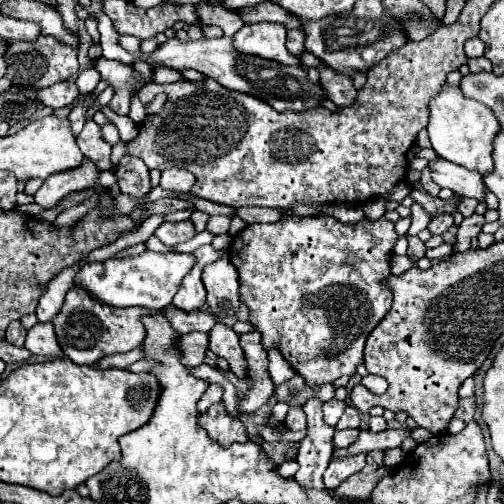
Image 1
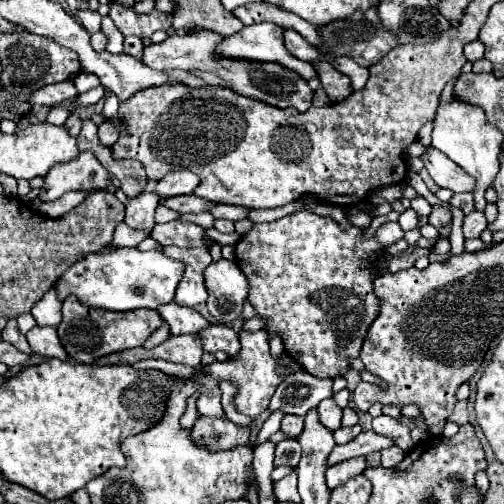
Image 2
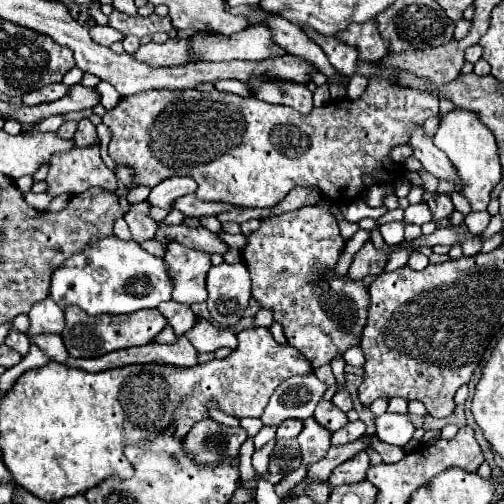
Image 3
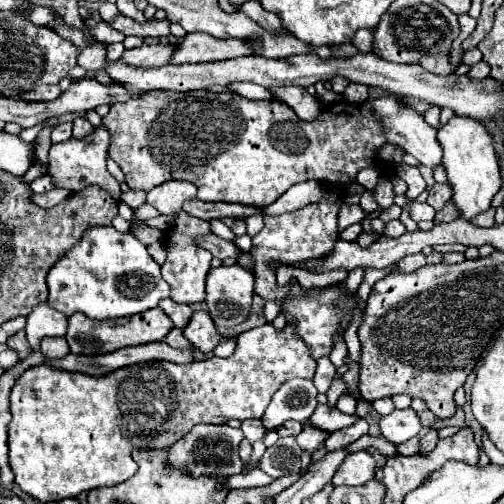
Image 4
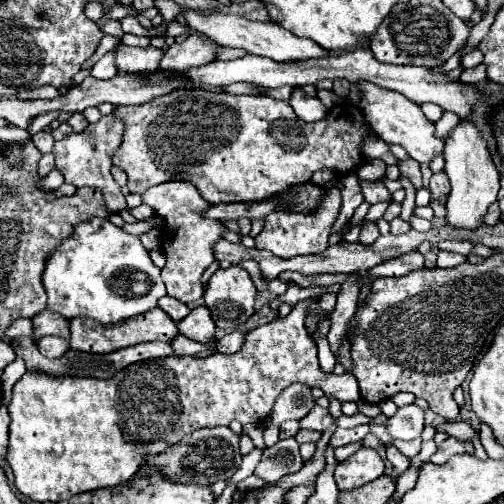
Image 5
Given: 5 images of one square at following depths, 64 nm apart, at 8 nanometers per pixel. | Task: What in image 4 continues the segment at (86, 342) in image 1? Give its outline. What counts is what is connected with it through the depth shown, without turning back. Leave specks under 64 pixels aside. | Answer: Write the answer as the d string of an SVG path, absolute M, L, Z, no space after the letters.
M160 308L146 310L146 312L130 316L130 318L104 320L104 322L92 320L92 318L88 318L88 316L78 312L76 316L68 318L66 340L70 344L70 352L86 354L86 356L96 356L96 354L108 354L108 352L114 352L114 350L126 348L126 346L138 346L138 344L148 344L148 342L164 340L172 328L174 328L172 320L168 320L168 316Z

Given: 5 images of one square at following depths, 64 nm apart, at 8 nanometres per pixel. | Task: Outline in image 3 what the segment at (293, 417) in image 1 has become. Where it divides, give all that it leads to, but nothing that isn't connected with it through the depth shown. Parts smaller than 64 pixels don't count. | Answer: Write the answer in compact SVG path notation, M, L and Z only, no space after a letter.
M284 420L284 424L278 426L276 438L296 438L302 430L302 420Z

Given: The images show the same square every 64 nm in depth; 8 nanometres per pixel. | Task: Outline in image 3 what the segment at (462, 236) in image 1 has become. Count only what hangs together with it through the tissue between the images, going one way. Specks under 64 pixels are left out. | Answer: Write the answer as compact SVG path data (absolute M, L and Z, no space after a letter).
M484 210L484 212L470 212L466 218L464 218L466 226L470 232L474 234L482 234L490 222L490 214Z

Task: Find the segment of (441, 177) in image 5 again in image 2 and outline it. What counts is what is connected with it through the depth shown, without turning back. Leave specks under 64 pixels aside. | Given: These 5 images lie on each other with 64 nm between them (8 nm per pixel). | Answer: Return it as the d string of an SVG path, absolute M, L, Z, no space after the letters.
M434 204L434 206L432 206L432 212L430 212L430 216L428 216L428 222L430 222L432 226L440 228L440 226L448 224L450 220L452 220L450 206L446 206L446 204Z

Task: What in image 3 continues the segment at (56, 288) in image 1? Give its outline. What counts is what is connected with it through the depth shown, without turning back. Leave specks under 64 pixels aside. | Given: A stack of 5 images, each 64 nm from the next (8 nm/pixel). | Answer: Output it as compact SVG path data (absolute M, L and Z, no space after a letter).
M50 298L38 302L32 306L30 310L30 328L26 332L26 336L36 336L36 334L42 334L42 332L58 332L64 330L64 312L60 308L56 308L56 304L52 304Z

